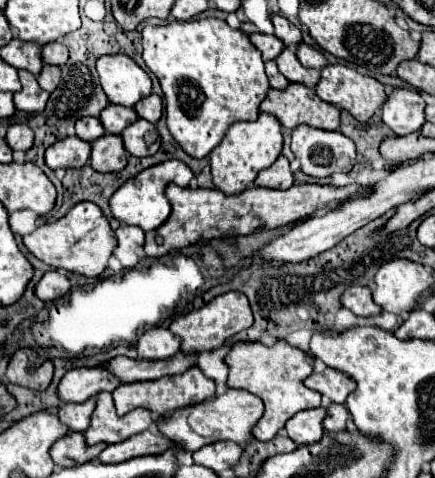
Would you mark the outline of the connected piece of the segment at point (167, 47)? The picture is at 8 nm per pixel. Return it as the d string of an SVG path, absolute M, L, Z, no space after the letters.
M215 17L145 27L143 59L147 67L157 75L161 89L165 93L167 127L171 135L191 157L197 159L209 155L209 151L219 145L219 141L223 139L223 135L233 123L255 121L259 115L259 103L265 99L265 93L269 89L261 51L253 47L253 43L243 31L231 29L223 19L215 19Z

